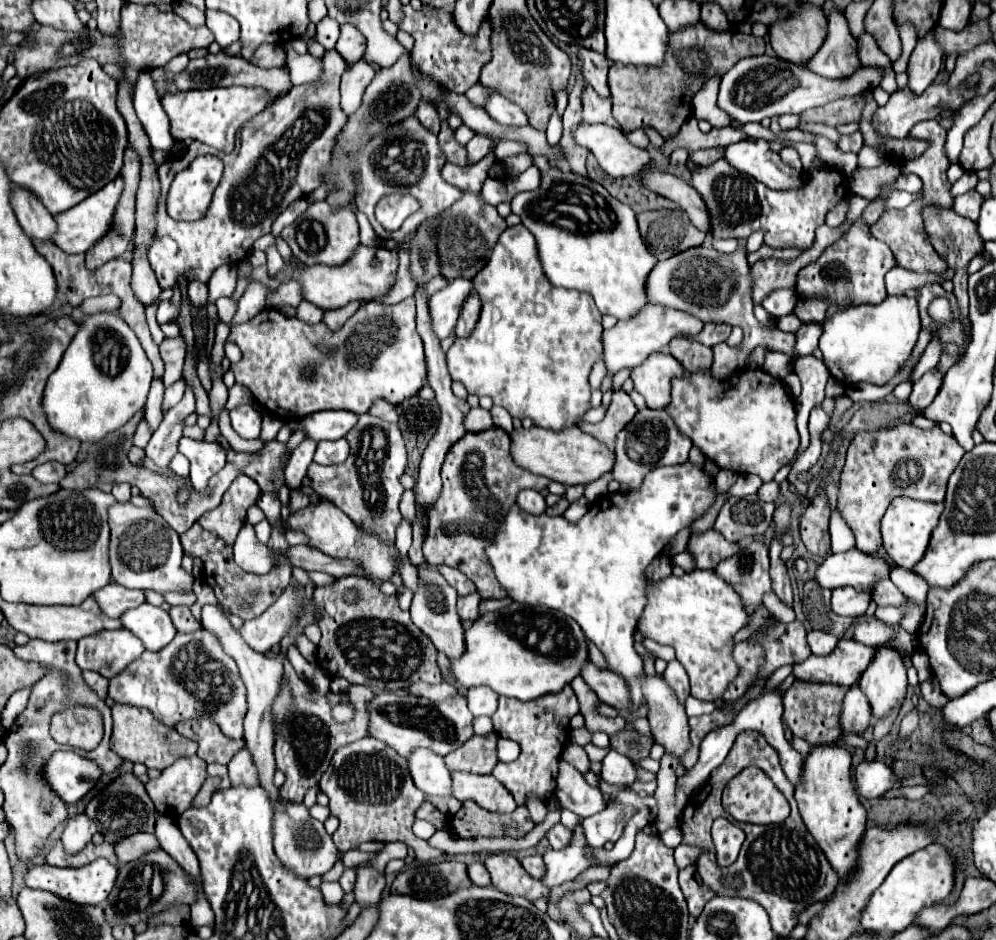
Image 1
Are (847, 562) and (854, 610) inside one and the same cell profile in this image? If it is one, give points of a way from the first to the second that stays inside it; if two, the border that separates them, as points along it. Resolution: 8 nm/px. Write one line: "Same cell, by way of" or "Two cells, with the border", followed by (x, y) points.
Two cells, with the border (831, 591), (836, 590), (836, 588), (843, 588), (846, 586), (855, 588), (859, 591), (871, 591)

